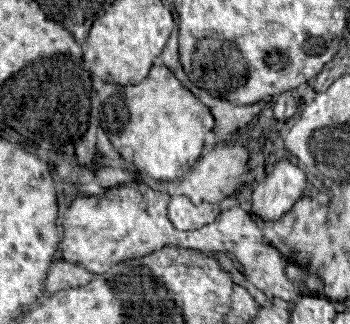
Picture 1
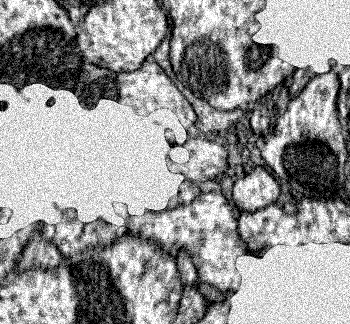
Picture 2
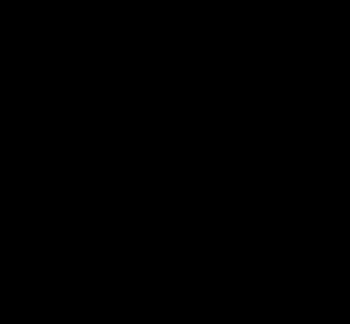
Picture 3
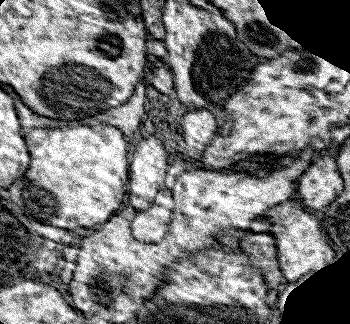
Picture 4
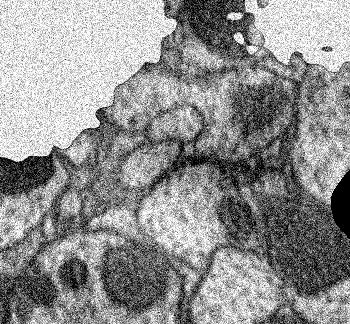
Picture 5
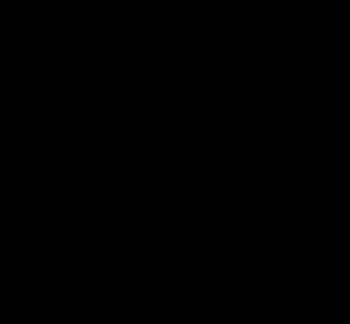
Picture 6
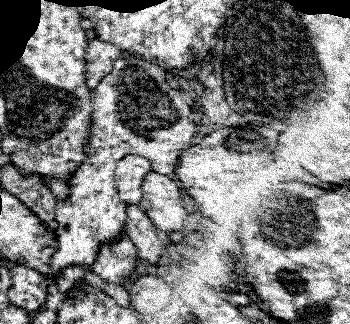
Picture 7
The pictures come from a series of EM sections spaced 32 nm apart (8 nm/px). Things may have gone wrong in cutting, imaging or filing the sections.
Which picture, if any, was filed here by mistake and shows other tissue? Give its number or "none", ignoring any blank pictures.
none

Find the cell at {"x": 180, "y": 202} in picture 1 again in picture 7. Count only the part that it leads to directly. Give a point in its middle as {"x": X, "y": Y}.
{"x": 129, "y": 170}

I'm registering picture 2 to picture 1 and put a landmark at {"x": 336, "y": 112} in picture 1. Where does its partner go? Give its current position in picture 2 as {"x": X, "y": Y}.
{"x": 306, "y": 127}

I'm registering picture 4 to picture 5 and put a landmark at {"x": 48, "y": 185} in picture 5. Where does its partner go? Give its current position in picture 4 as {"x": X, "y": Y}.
{"x": 186, "y": 73}

